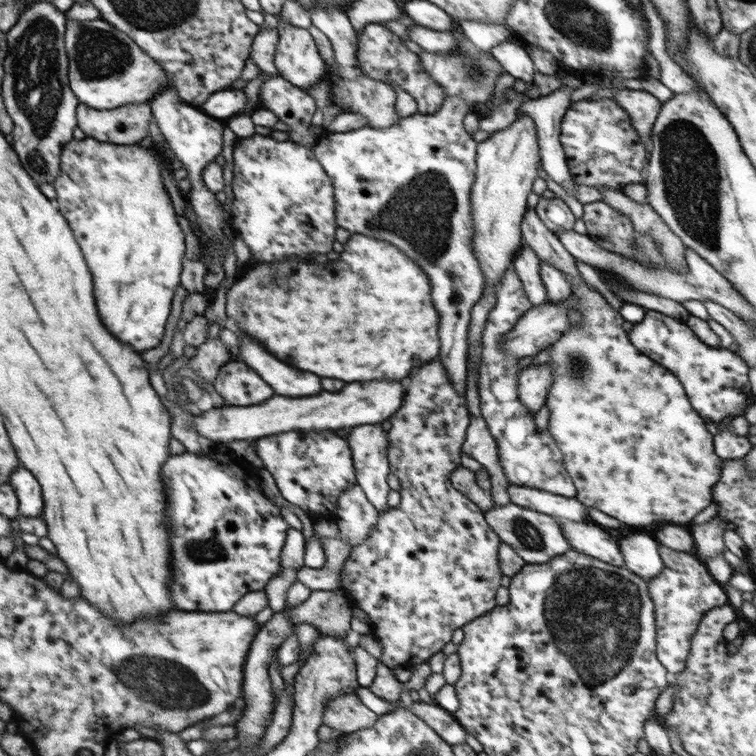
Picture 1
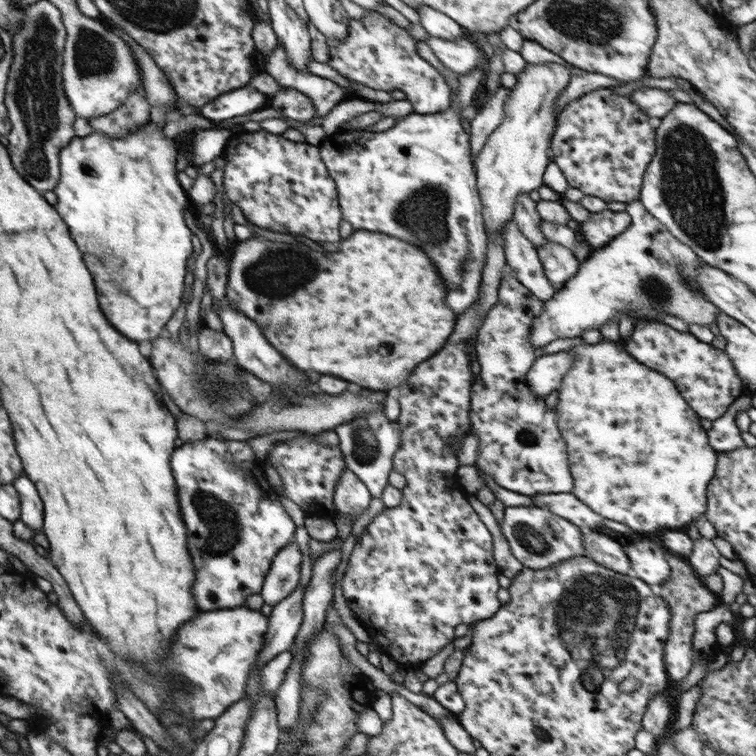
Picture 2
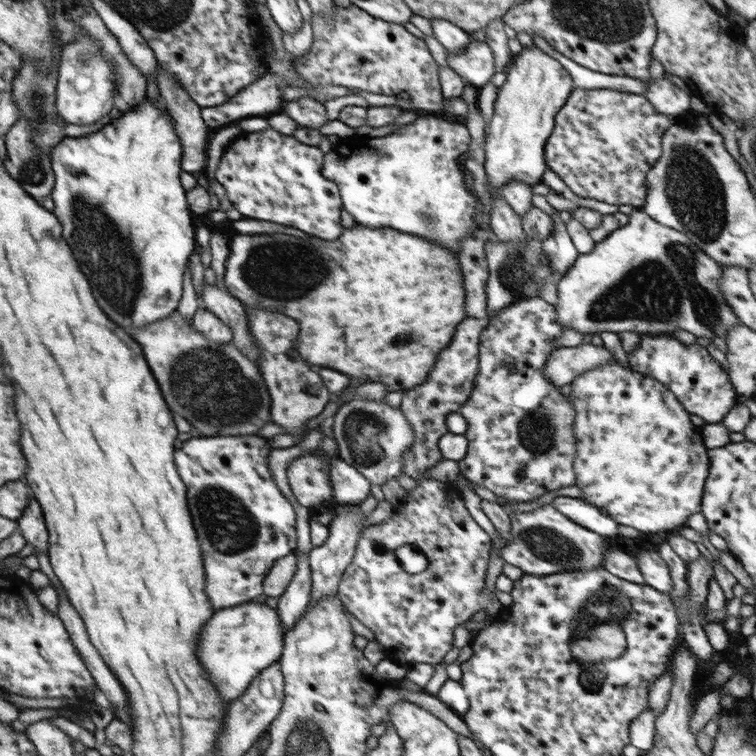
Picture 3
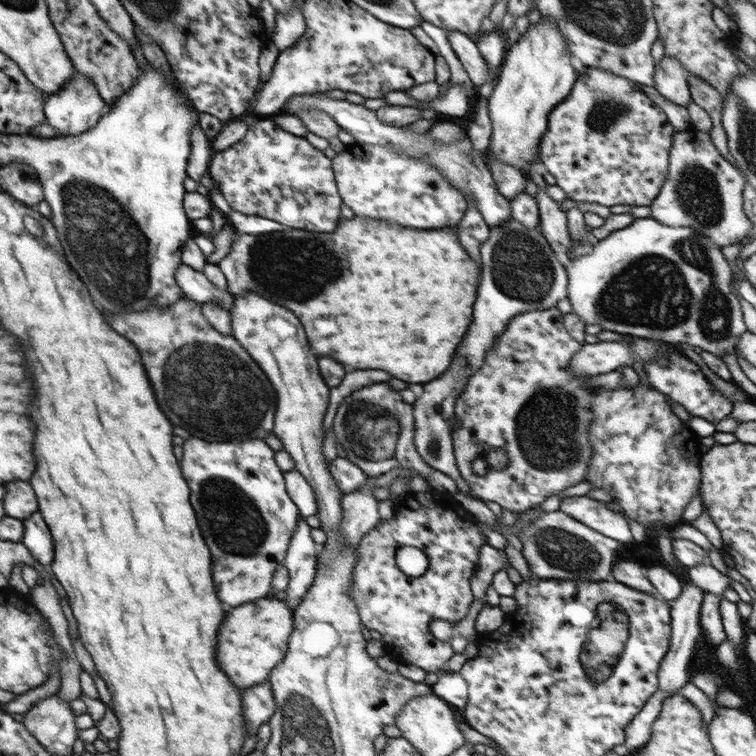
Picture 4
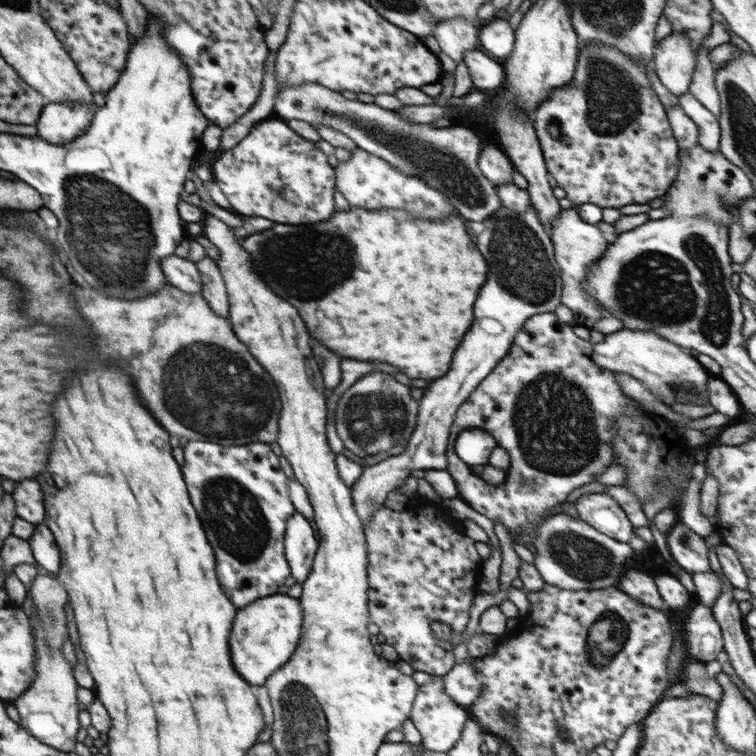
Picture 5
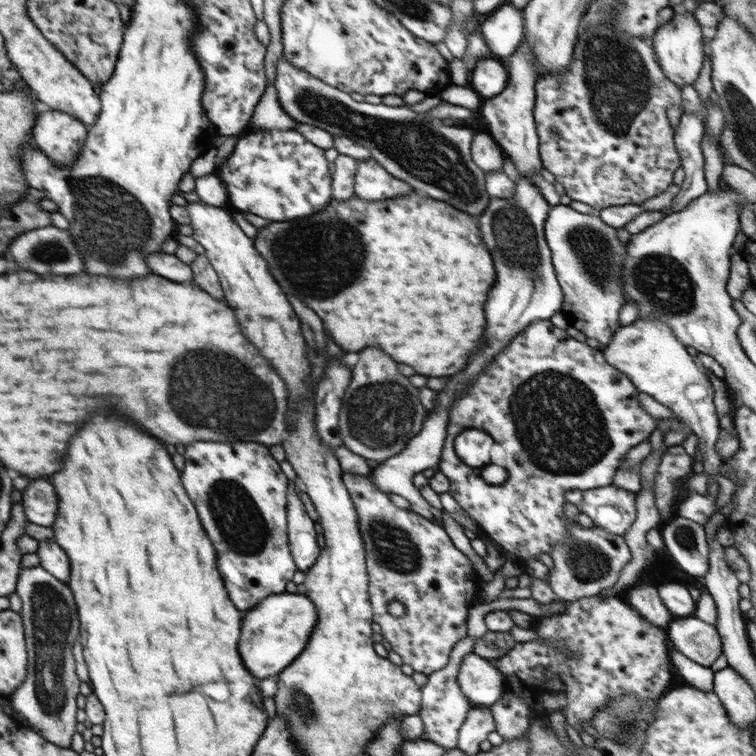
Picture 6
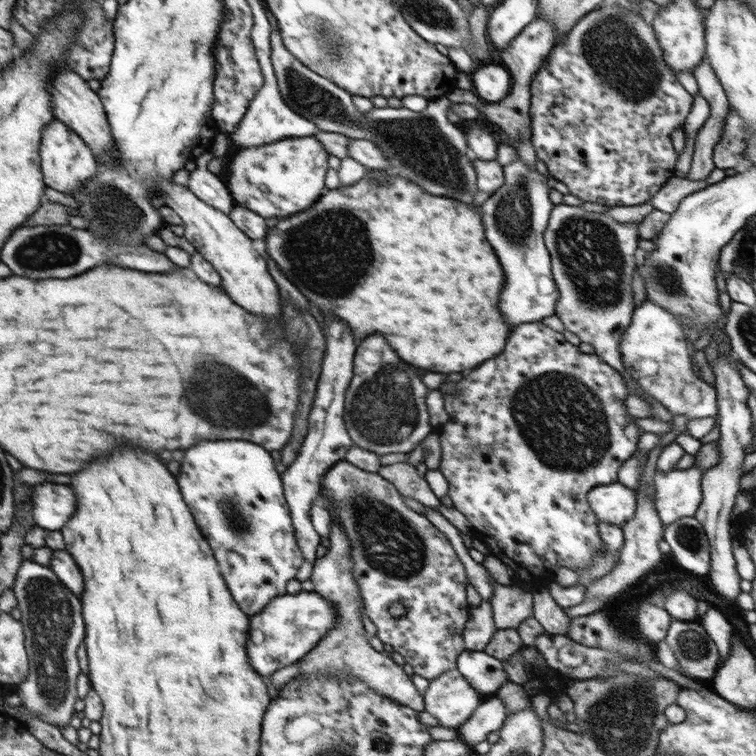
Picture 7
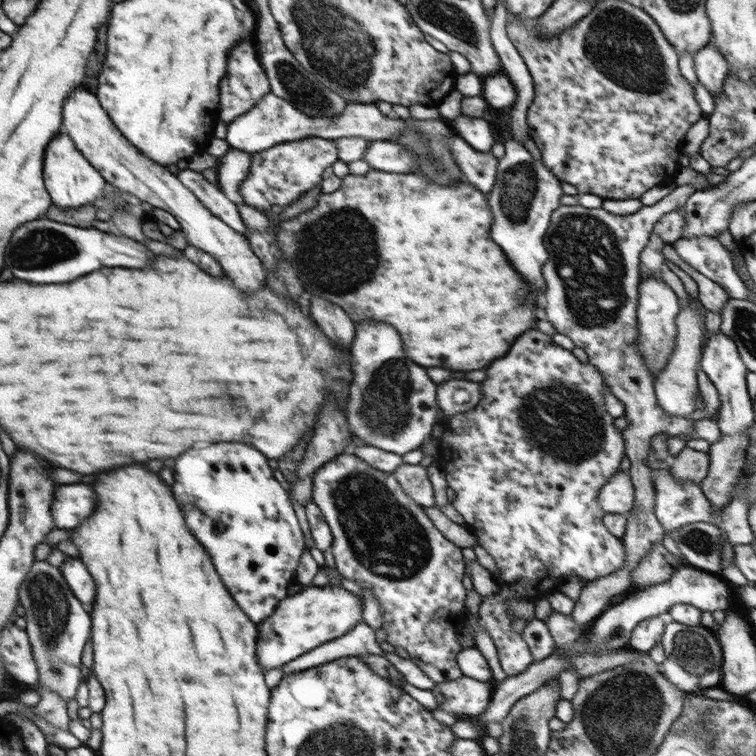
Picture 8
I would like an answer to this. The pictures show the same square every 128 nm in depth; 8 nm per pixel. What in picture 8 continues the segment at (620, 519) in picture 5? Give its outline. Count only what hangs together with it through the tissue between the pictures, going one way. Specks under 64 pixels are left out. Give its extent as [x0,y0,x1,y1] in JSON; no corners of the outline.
[597,469,634,514]

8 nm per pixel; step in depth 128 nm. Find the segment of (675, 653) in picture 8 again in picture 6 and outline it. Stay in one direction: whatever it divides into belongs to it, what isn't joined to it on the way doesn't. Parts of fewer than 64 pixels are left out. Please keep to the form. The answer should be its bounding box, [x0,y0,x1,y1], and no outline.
[665,615,723,667]

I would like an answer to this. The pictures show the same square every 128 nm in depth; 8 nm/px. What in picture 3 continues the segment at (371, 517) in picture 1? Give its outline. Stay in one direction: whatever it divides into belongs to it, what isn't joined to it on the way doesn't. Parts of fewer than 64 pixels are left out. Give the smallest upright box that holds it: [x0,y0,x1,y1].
[329,458,371,504]

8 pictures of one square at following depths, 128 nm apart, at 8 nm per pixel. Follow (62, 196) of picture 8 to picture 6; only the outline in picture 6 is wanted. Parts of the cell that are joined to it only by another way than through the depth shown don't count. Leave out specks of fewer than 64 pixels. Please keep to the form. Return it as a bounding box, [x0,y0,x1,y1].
[32,108,87,165]

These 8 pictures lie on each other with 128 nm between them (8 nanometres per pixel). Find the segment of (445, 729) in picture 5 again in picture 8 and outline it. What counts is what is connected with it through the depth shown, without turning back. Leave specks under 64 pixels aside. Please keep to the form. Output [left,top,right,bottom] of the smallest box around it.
[431,675,494,719]

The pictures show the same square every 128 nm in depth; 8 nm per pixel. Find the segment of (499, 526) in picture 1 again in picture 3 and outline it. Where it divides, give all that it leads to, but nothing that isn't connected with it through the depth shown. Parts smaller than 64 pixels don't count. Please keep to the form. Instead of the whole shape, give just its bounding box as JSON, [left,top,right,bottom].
[501,504,614,576]

